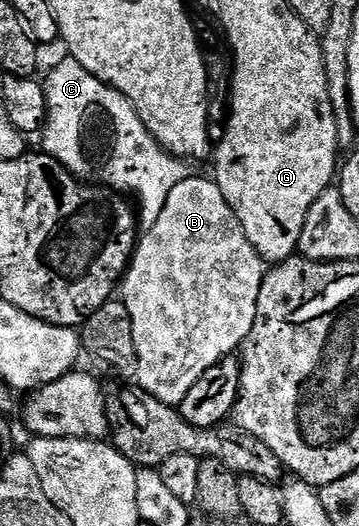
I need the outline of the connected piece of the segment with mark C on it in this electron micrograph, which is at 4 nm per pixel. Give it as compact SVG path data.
M69 55L63 56L63 59L51 69L47 79L44 79L43 86L48 105L47 122L42 128L43 152L52 156L68 171L78 175L81 169L85 170L88 165L88 155L85 155L82 143L84 119L92 105L106 113L110 109L110 103L114 103L114 95L122 94L92 76L80 61Z

